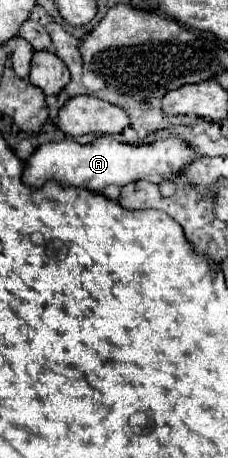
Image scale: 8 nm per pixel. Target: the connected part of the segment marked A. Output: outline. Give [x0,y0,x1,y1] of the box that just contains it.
[24,136,204,192]

